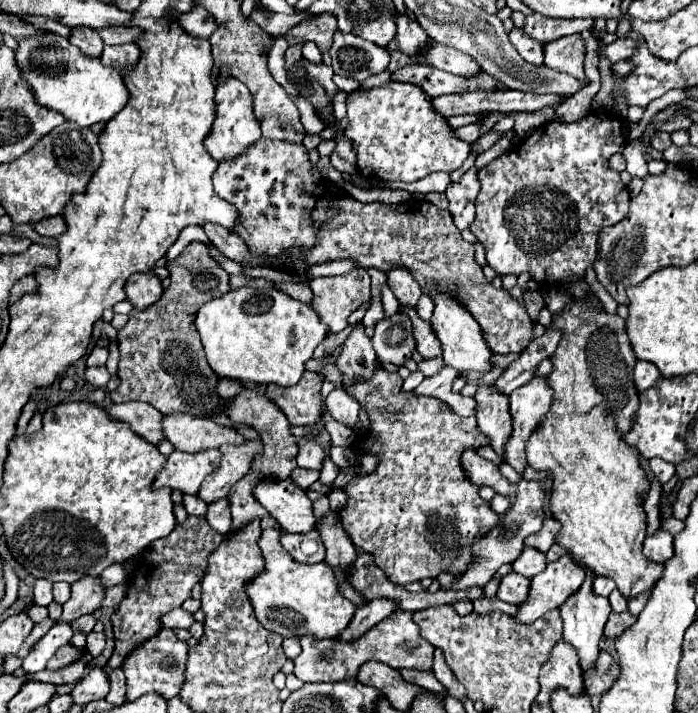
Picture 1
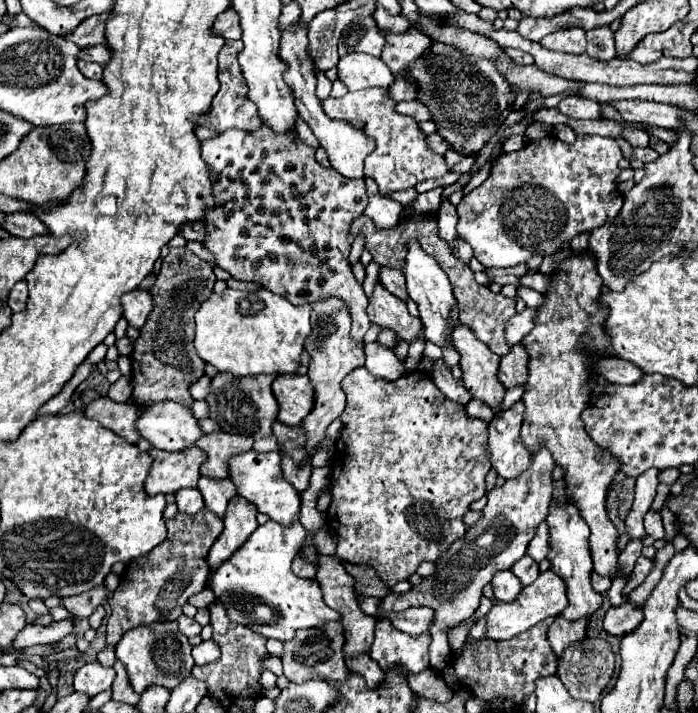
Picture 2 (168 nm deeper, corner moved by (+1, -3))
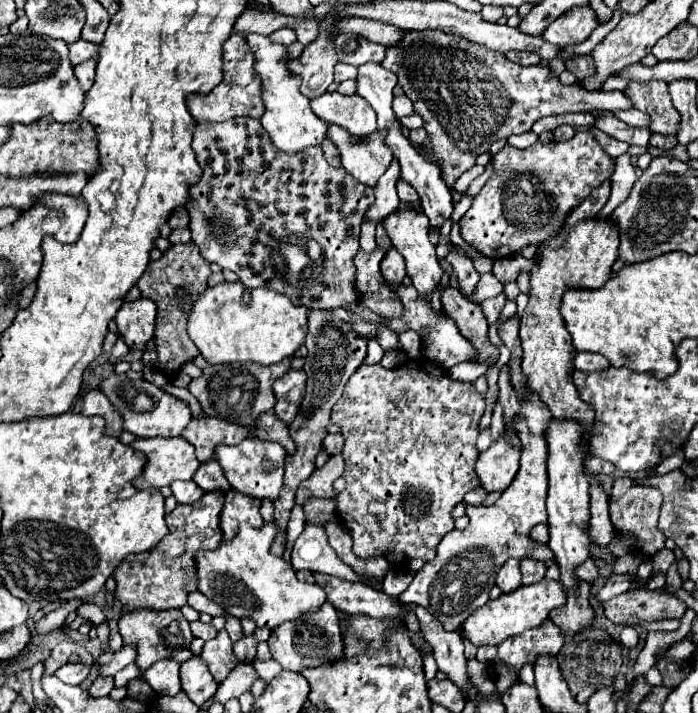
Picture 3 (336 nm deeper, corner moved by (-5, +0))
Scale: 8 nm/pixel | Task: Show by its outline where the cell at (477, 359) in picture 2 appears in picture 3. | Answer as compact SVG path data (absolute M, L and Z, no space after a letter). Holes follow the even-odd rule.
M449 285L441 291L441 305L445 313L457 323L459 333L479 349L477 361L489 359L489 365L493 365L497 361L499 351L489 343L489 337L487 337L489 325L481 307L465 299L455 287L449 287Z

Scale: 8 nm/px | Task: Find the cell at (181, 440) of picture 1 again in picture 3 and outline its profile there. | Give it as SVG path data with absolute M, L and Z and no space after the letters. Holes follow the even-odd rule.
M113 373L111 377L99 383L99 391L105 393L111 405L115 407L115 411L121 413L123 429L133 433L135 437L179 437L181 431L191 421L191 411L183 401L157 389L153 383L145 379L133 381L127 375L123 377Z

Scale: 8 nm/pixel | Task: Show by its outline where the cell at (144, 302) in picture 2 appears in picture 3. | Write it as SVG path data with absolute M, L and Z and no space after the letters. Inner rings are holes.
M143 297L121 305L121 309L115 315L115 323L119 337L129 349L145 349L147 341L155 333L155 315L155 303Z

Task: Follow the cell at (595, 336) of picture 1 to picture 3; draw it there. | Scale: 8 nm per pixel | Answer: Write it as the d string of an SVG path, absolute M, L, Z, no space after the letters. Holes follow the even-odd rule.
M585 219L579 221L567 235L559 249L541 249L539 261L531 269L531 293L529 305L521 315L521 347L523 347L523 373L527 375L527 389L537 393L539 399L551 409L553 417L575 419L585 429L585 449L589 449L589 431L593 425L593 409L581 401L577 387L573 385L573 357L575 347L571 335L565 329L565 321L559 313L561 297L567 289L597 289L605 285L611 275L611 267L619 257L619 233L617 225L609 219Z

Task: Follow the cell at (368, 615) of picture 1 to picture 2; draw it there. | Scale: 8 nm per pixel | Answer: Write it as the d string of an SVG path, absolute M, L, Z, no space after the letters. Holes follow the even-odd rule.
M541 450L533 454L533 464L527 472L523 472L517 480L507 480L503 486L493 486L487 492L487 506L483 508L483 518L473 524L467 534L451 544L447 556L437 560L437 572L429 578L423 578L419 586L413 586L405 594L389 594L381 600L381 614L385 612L401 612L411 606L427 606L435 610L435 620L431 628L431 668L441 672L451 662L451 648L447 644L447 630L467 620L479 606L481 590L491 582L495 572L509 570L517 560L521 560L527 552L527 544L535 536L535 530L545 516L549 514L549 506L553 500L553 478L551 472L555 462L551 460L549 450ZM493 534L493 542L489 546L481 546L479 540L483 536Z

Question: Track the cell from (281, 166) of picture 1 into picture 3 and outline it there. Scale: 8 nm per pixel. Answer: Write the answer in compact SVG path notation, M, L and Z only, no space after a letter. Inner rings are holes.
M237 117L223 123L195 123L193 151L203 173L199 183L191 185L185 209L191 215L191 239L199 247L205 261L235 271L249 289L265 287L281 291L295 305L303 305L307 309L331 309L357 301L353 257L359 249L361 219L375 201L371 187L351 177L343 167L331 167L325 161L321 147L309 147L295 157L279 153L279 149L271 145L261 121L253 117ZM289 233L315 239L323 247L321 273L299 273L297 279L289 279L289 273L277 273L273 251L281 243L281 235Z

